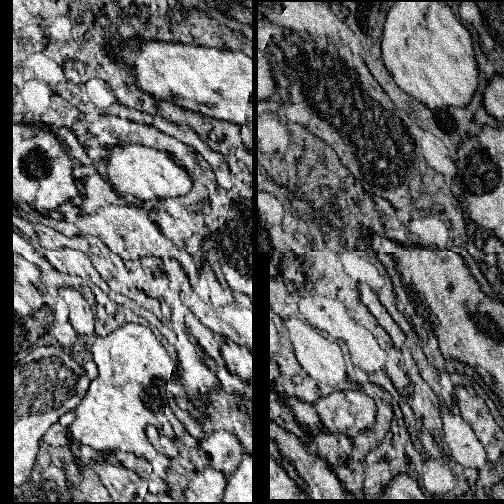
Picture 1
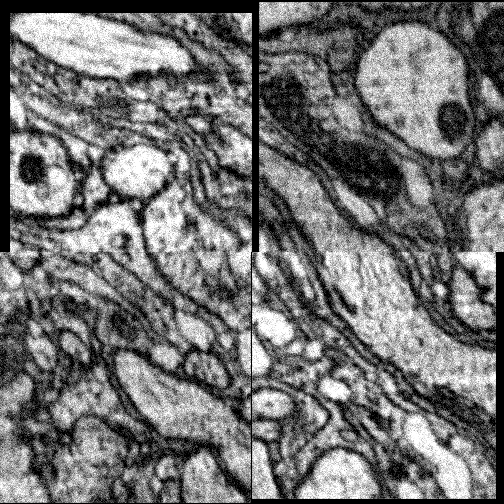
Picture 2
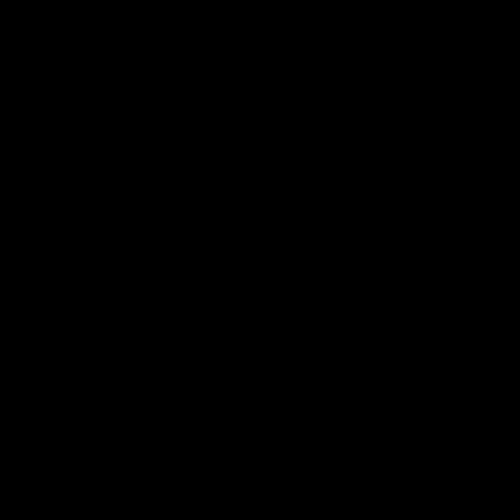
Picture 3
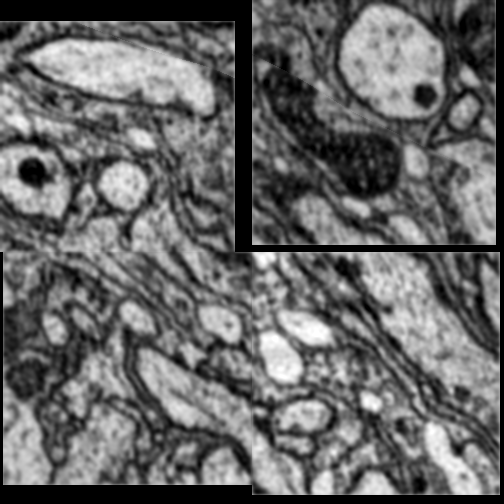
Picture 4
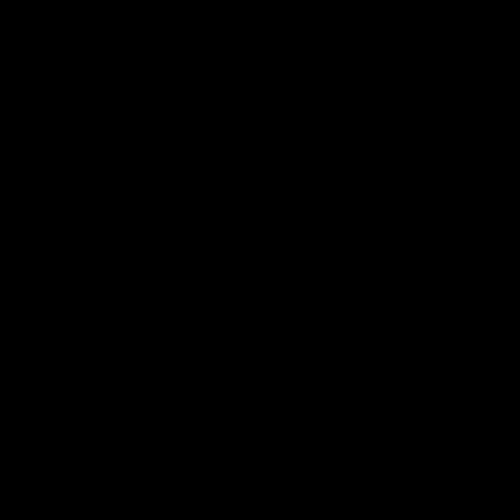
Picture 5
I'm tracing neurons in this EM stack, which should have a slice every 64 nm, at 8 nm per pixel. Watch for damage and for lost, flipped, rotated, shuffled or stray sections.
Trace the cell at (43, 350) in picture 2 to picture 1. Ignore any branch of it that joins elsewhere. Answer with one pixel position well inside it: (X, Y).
(66, 335)

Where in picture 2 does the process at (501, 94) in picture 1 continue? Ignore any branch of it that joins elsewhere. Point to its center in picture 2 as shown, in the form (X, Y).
(493, 145)

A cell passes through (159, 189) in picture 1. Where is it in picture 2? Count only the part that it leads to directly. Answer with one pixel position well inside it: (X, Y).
(141, 170)

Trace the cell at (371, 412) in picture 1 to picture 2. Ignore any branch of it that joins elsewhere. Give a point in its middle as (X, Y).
(266, 403)

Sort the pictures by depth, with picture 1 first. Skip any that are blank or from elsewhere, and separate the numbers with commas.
1, 4, 2

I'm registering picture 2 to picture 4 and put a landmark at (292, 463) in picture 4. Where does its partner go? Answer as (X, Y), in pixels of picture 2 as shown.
(264, 451)

